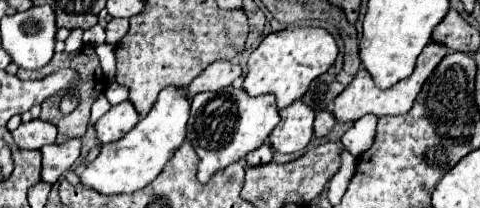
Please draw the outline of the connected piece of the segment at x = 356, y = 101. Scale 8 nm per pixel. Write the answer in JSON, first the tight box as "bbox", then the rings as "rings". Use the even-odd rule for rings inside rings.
{"bbox":[334,41,448,121],"rings":[[[430,41],[428,43],[428,49],[424,49],[424,53],[420,53],[418,61],[416,61],[416,69],[412,73],[412,77],[406,77],[404,81],[398,81],[392,89],[376,89],[376,83],[372,81],[372,77],[368,77],[366,69],[360,67],[360,71],[354,75],[352,83],[336,97],[334,101],[334,117],[338,121],[356,121],[368,113],[374,113],[378,117],[382,115],[402,115],[402,113],[408,113],[416,95],[420,93],[424,81],[430,77],[430,73],[436,69],[436,65],[442,61],[444,55],[448,55],[448,47],[442,45],[442,43],[436,43],[436,41]]]}

